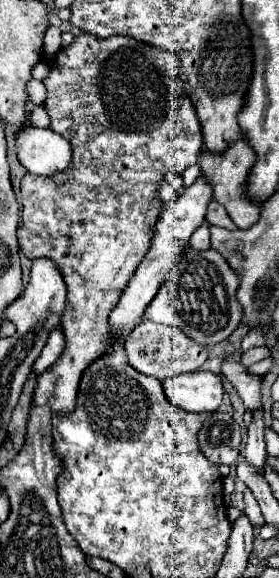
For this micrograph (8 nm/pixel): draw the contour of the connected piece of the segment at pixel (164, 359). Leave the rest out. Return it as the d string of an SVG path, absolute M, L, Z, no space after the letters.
M142 321L124 339L124 347L126 347L128 365L132 365L138 373L152 375L160 381L166 381L168 377L180 375L184 371L196 371L208 359L208 347L192 341L180 327L170 327L170 325L162 325L154 321Z

